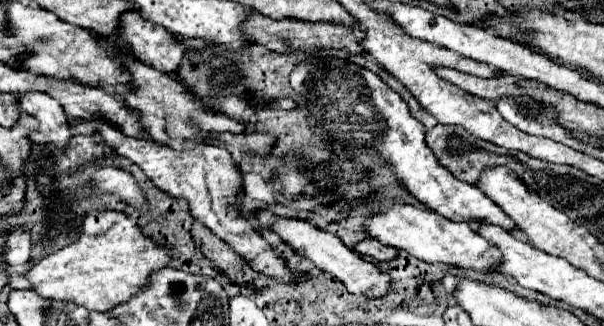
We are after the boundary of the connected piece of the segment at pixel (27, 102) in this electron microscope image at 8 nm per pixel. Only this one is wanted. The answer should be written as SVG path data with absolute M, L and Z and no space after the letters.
M22 93L18 95L18 107L28 115L36 117L40 123L38 131L30 131L30 141L56 143L62 147L72 137L62 105L48 93Z

